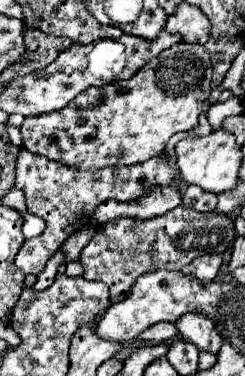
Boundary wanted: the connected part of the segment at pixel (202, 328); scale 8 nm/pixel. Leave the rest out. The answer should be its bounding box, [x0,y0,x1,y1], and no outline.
[177,313,221,355]

